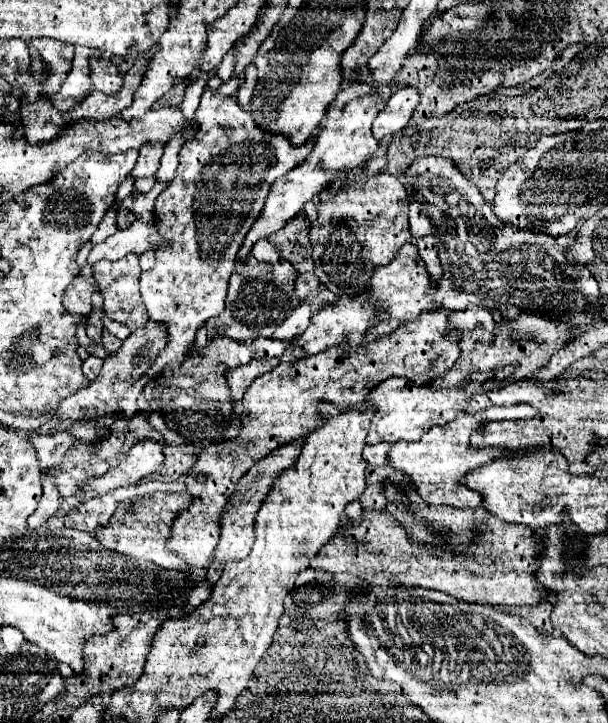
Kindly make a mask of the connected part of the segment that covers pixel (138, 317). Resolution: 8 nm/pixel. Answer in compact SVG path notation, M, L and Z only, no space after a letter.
M129 255L122 258L122 261L98 261L94 265L94 279L98 283L98 291L104 295L104 311L112 321L124 323L130 327L130 331L136 331L148 323L148 313L142 302L142 297L138 287L139 277L142 270L138 264L139 257Z

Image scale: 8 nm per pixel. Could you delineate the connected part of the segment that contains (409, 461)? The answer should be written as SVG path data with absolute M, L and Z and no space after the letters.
M512 405L512 407L488 407L488 409L482 409L482 413L466 413L446 425L436 425L434 429L430 429L420 443L406 443L406 441L398 441L390 447L388 451L388 463L398 469L400 473L404 473L406 477L410 477L410 485L416 489L416 493L422 497L424 503L428 505L452 505L452 507L458 507L458 509L476 509L482 505L482 497L478 497L478 493L470 493L468 489L464 491L456 491L458 487L458 479L462 477L462 473L466 473L466 469L474 469L474 465L486 465L486 461L492 461L492 457L510 457L508 449L501 447L486 446L486 449L482 447L472 447L470 445L470 435L474 433L474 429L478 431L478 427L486 421L498 421L498 419L527 419L534 418L539 414L535 409L532 409L530 405Z

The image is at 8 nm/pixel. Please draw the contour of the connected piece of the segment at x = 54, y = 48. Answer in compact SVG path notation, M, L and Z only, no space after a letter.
M34 39L32 45L40 51L42 59L46 61L46 65L50 69L50 77L44 85L44 91L58 89L58 85L64 81L66 71L70 67L68 61L72 61L74 45L66 45L62 41L54 41L54 39Z

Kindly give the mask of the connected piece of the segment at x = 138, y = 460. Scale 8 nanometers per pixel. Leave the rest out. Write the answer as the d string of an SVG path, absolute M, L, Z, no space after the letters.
M156 441L136 443L106 475L88 479L82 489L82 495L102 495L110 489L138 483L140 479L156 473L164 461L162 449L164 447Z

